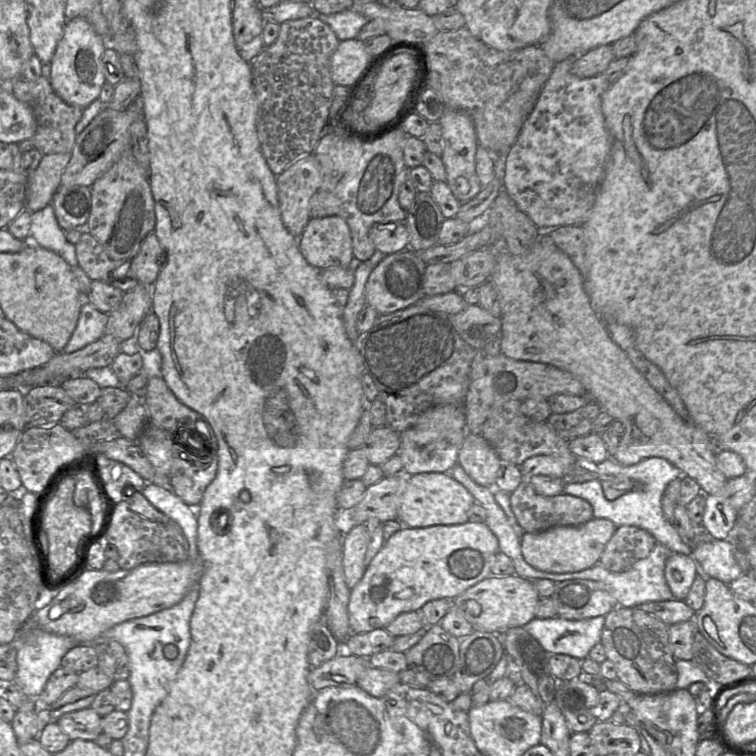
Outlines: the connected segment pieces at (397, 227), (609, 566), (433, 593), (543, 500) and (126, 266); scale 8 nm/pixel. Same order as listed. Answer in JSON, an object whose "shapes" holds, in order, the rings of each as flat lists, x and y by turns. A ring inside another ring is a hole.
{"shapes":[[[405,222,377,224,370,232,370,239,374,248,385,255,409,248,409,232]],[[620,526,607,542,599,564,611,572,628,571,646,558,656,544,654,537,635,526]],[[486,523,403,526,384,542,361,580,351,589,348,604,351,634,385,628,399,614,419,612,431,600,453,600,491,575,492,560,498,551,498,539]],[[523,480,510,494,510,506,518,524,527,533,542,532,555,526,579,526,593,517,593,508,586,500,572,495,542,496,528,480]],[[82,232,80,241,75,245,78,266,92,281,106,282,124,293,135,289,139,285,134,273,131,271,131,261,115,261,108,257,102,245,88,232]]]}

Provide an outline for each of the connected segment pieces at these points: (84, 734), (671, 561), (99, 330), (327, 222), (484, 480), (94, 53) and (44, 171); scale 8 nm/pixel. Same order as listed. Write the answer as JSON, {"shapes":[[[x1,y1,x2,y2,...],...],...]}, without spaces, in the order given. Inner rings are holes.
{"shapes":[[[85,708,62,715,57,724,71,741,94,741,102,733,101,720,92,708]],[[672,553,665,563,664,576,674,599,684,600,697,575,704,575,691,555]],[[84,299,76,328,62,353,74,353,97,341,105,334,107,320,108,314,97,310,87,299]],[[339,216,311,218,299,237,299,249,318,269,349,268,354,258,350,228]],[[467,434,459,450,458,464,474,482,493,488,502,461,482,435]],[[84,18,67,20,64,33,50,62,50,83,55,93,66,103,82,109,98,98,105,83,102,54,105,41]],[[71,153,43,156,36,170,27,176,26,208,24,210,34,213,51,203,70,159]]]}

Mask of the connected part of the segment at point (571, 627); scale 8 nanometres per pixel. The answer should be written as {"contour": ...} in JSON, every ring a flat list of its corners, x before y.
{"contour":[[605,616,583,620,560,617,534,618,523,626,549,654,566,654,578,660,588,657,593,646,601,642]]}

